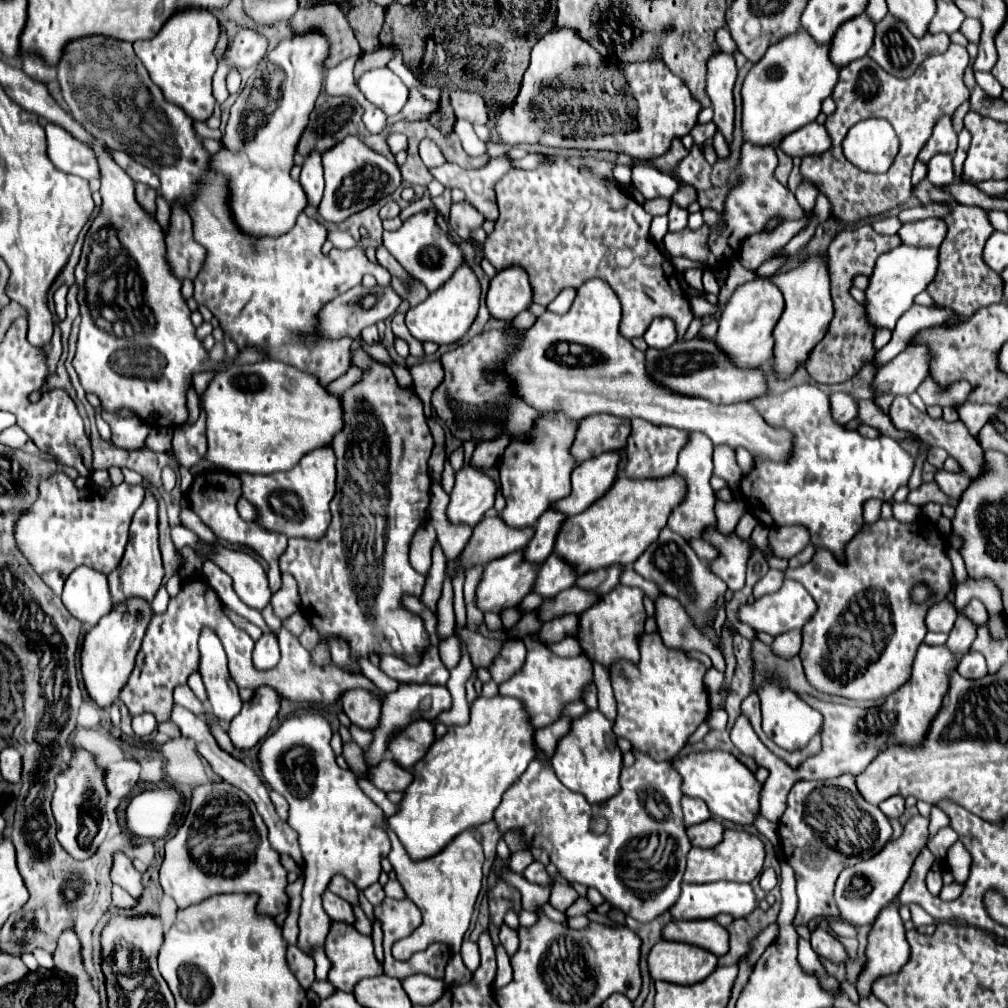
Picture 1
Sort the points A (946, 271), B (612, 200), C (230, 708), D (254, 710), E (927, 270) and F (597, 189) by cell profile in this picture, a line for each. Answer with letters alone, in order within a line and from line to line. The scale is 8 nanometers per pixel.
A
B F
C
D
E

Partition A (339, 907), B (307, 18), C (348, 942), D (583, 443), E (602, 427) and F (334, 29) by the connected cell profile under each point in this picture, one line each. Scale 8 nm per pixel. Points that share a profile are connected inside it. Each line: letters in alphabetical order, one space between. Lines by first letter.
A
B F
C
D E

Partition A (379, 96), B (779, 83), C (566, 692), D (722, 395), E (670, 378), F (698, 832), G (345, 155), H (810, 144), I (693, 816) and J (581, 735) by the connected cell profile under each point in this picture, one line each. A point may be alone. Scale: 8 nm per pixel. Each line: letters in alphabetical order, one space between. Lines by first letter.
A
B
C
D E
F
G
H
I
J

